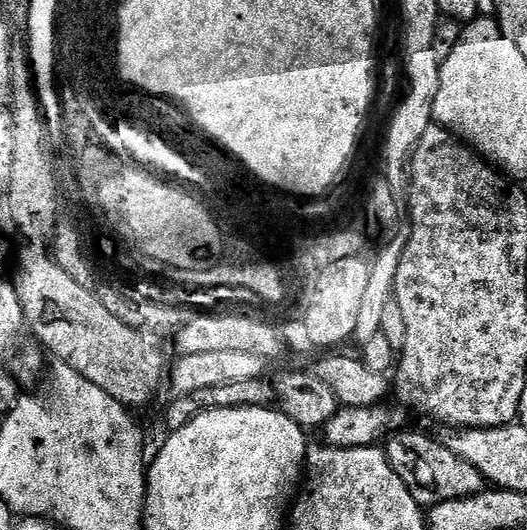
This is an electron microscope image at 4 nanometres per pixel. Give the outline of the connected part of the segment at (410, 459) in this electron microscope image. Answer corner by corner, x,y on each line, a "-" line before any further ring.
398,431
387,436
386,454
394,473
402,477
406,489
410,489
410,497
414,497
421,508
431,509
440,503
465,499
485,490
486,480
478,469
463,461
443,442
419,435
416,431

